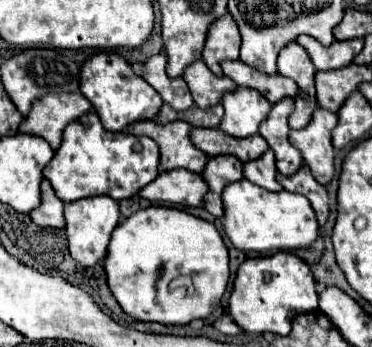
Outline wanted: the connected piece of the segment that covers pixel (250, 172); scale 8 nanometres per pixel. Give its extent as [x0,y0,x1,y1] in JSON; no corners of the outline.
[245,149,283,191]

